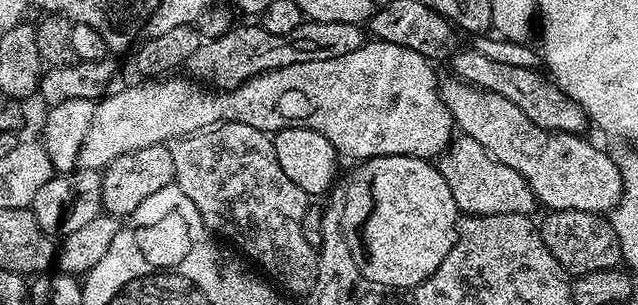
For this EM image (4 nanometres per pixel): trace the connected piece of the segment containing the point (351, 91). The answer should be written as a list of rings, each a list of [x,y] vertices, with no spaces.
[[[369,40],[366,41],[364,46],[355,48],[355,52],[347,52],[347,56],[339,56],[335,60],[311,60],[303,64],[291,64],[287,68],[279,68],[249,78],[242,86],[237,86],[233,90],[206,88],[189,76],[184,76],[185,78],[177,78],[181,76],[162,76],[156,80],[141,80],[138,86],[126,85],[125,90],[115,96],[107,96],[97,100],[67,100],[63,104],[52,107],[48,111],[50,114],[45,118],[43,145],[54,171],[101,170],[109,162],[115,160],[117,156],[123,156],[124,153],[135,152],[136,149],[147,148],[148,145],[157,143],[165,144],[170,140],[183,138],[186,134],[195,134],[199,130],[208,130],[220,126],[222,122],[238,122],[239,124],[251,124],[251,128],[259,128],[266,132],[276,132],[287,128],[311,128],[315,132],[319,132],[319,136],[326,138],[335,147],[342,159],[357,158],[356,160],[364,160],[366,158],[378,158],[379,156],[391,156],[392,154],[406,154],[412,158],[433,160],[445,151],[446,146],[449,145],[455,134],[455,123],[451,112],[445,107],[441,99],[439,78],[438,75],[433,75],[433,66],[434,63],[430,59],[424,58],[419,52],[411,52],[411,48],[403,48],[399,44],[391,44],[390,42]]]

